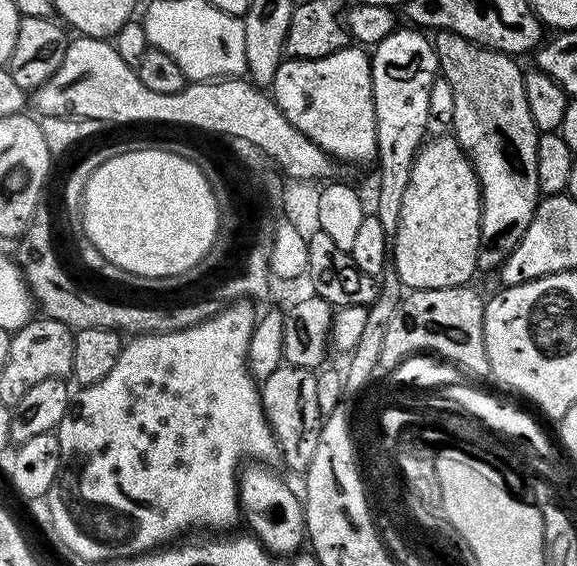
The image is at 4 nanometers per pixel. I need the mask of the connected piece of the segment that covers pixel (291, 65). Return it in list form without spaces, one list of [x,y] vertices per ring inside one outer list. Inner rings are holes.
[[[348,45],[320,59],[284,58],[269,91],[284,117],[332,160],[371,163],[376,158],[371,55],[362,46]]]

